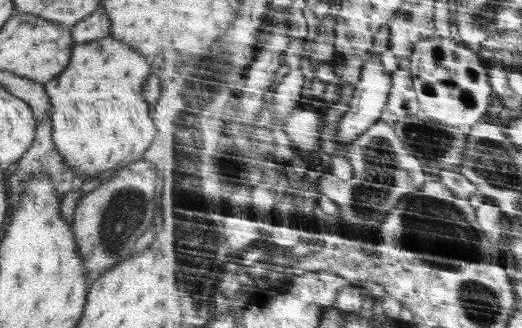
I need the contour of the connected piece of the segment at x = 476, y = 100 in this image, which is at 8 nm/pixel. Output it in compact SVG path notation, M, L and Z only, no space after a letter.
M452 38L422 40L412 56L412 72L418 76L416 88L422 108L436 120L450 126L474 126L490 112L494 90L490 84L488 66L480 54Z

